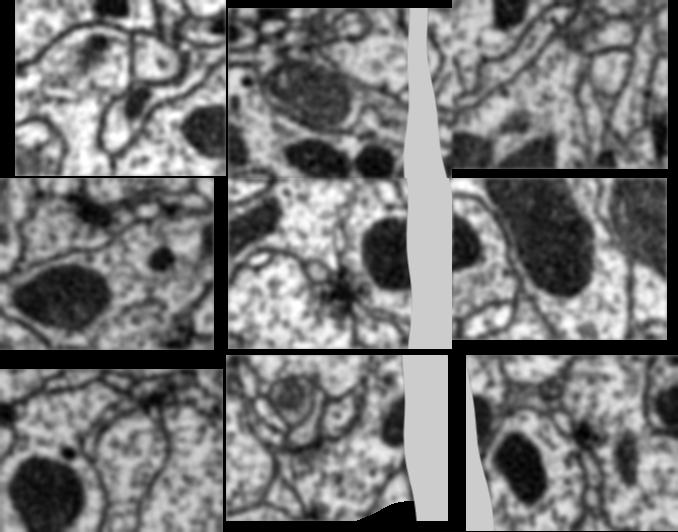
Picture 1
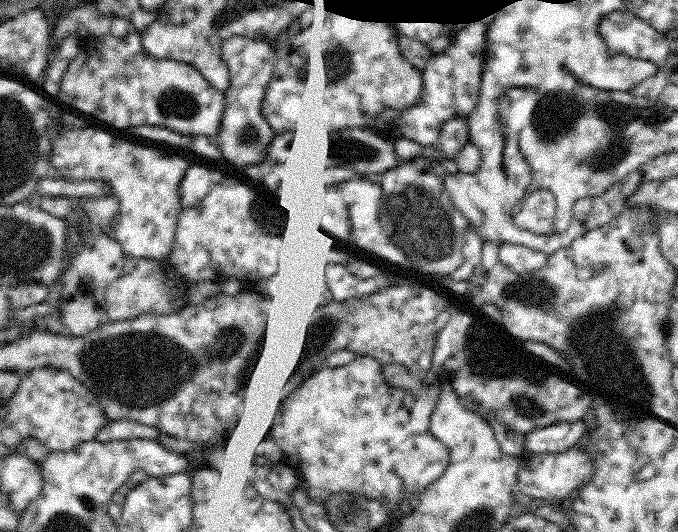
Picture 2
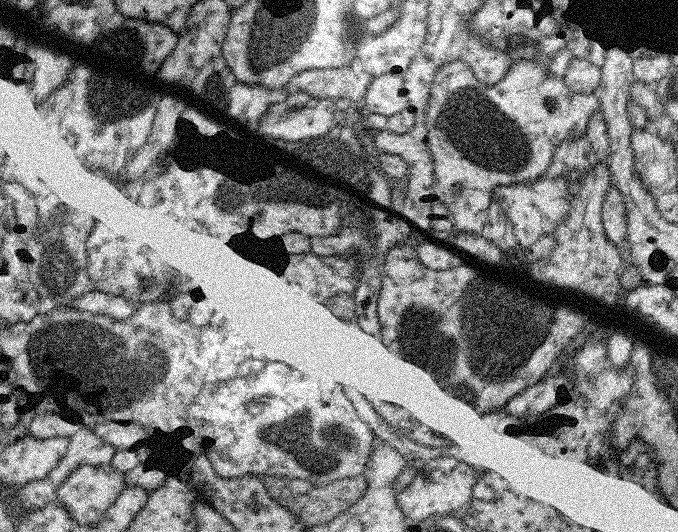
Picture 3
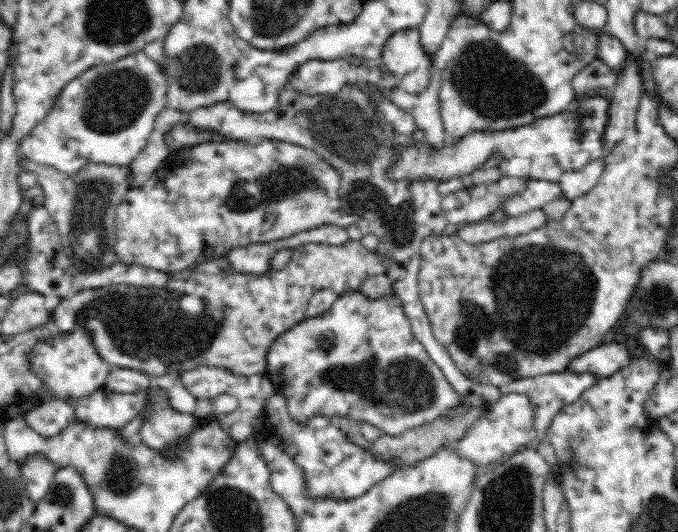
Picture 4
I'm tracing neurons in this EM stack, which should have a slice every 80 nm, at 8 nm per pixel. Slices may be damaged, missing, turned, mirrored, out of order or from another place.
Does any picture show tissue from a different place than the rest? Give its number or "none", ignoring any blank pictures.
none

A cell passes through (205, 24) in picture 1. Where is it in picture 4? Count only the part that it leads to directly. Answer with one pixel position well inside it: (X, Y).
(323, 76)

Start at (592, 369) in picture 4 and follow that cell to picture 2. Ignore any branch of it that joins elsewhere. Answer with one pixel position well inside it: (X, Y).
(556, 439)

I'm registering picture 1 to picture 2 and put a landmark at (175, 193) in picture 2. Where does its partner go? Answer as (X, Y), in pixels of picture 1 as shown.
(106, 129)

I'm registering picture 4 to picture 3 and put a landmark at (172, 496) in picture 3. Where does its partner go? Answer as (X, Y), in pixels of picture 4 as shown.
(251, 444)

